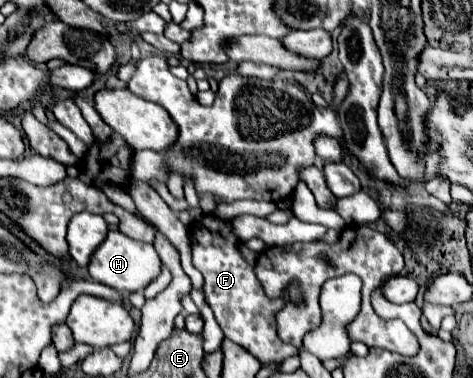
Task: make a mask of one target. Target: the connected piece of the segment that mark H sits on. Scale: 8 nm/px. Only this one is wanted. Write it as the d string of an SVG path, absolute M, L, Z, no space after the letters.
M111 230L107 234L107 240L99 244L97 252L93 252L91 260L89 260L89 276L95 282L101 282L105 286L115 288L117 292L137 292L143 290L149 282L153 282L153 278L161 272L161 260L157 258L157 252L153 248L153 244L145 244L145 242L137 242L129 236L125 236L119 230Z

